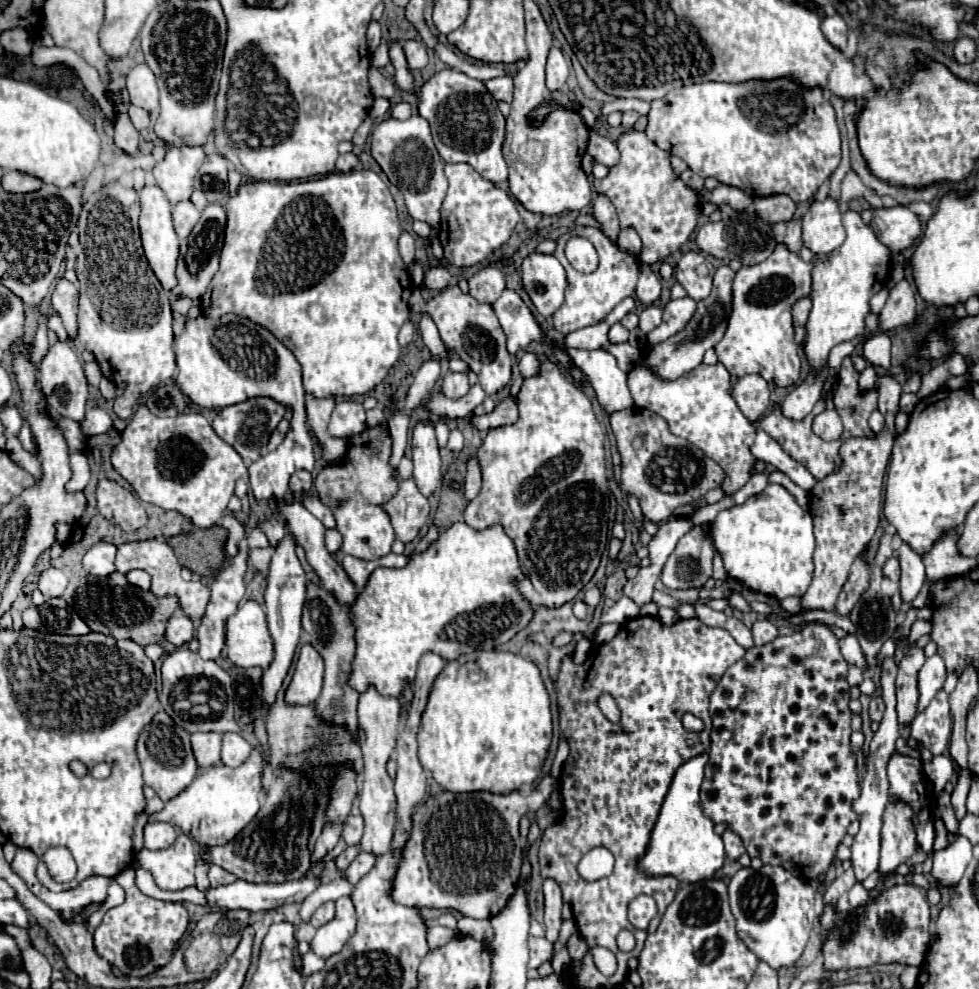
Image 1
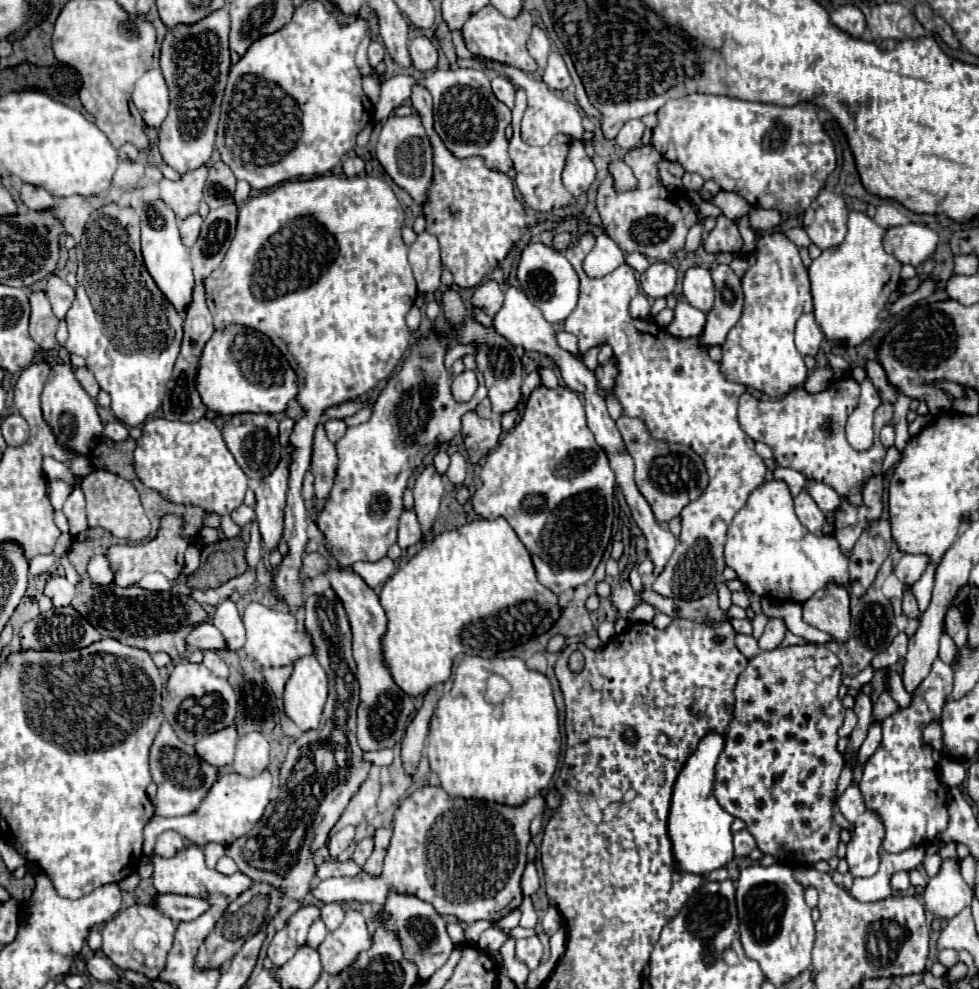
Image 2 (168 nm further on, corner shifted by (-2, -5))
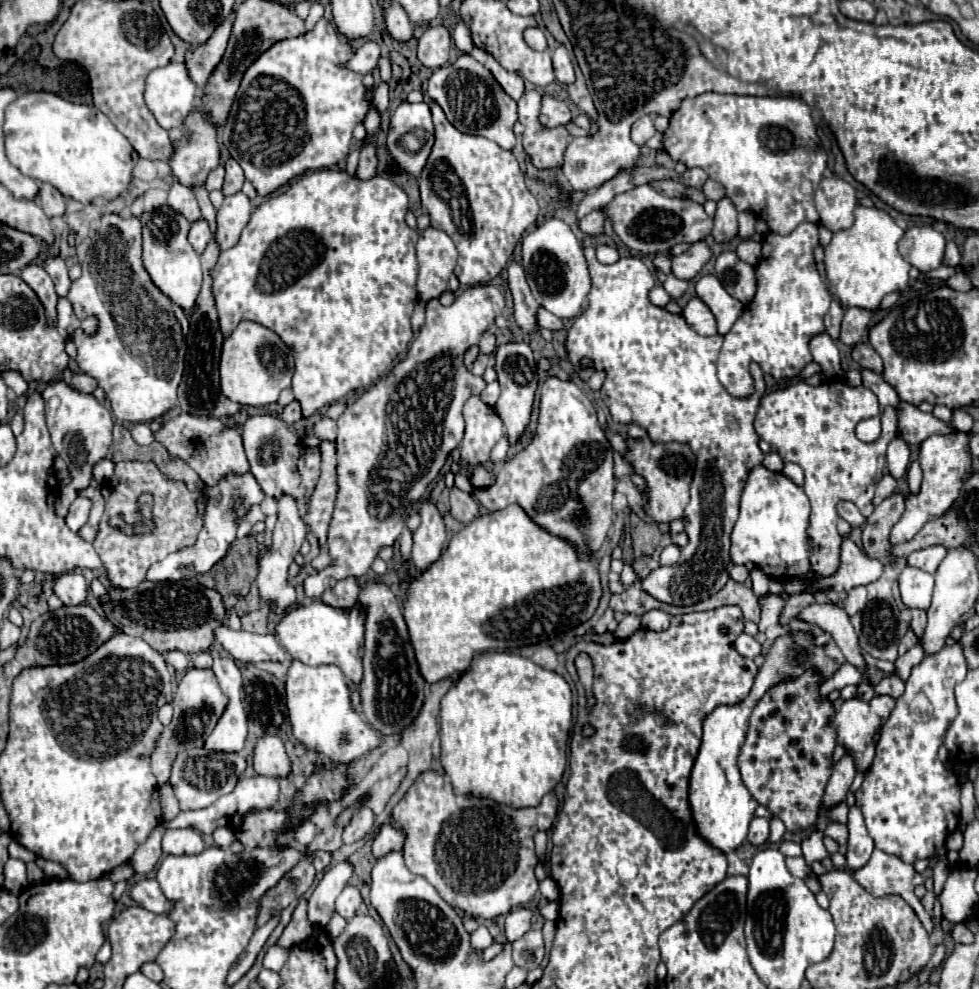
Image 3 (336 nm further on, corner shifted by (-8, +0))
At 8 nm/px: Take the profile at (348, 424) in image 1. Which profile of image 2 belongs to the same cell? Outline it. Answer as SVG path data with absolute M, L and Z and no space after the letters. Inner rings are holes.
M326 420L324 430L326 430L326 436L328 436L330 442L338 442L344 436L346 424L342 420Z

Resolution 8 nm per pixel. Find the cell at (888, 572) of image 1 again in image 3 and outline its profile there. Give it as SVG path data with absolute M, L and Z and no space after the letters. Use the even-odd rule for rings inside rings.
M932 545L932 547L926 547L926 549L910 553L908 555L908 565L924 569L928 573L936 573L936 569L938 569L938 565L940 565L940 561L944 557L946 557L946 547Z

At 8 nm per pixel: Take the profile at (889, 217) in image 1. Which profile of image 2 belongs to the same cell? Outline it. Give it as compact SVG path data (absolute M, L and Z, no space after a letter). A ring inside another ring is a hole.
M906 224L888 228L888 240L894 240L890 246L892 254L902 264L912 266L920 266L922 262L926 262L938 246L938 234L924 224Z

